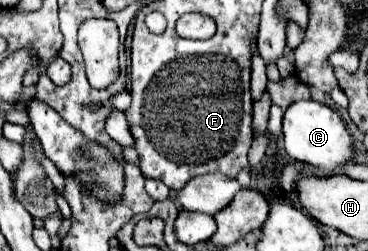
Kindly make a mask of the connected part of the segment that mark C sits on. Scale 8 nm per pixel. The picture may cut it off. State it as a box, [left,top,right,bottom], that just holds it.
[282,100,352,176]

